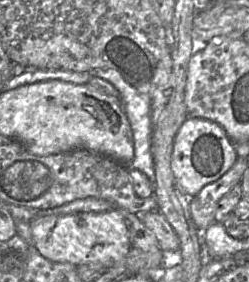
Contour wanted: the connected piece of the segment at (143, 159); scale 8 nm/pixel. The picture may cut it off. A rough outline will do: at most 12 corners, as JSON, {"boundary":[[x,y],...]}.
{"boundary":[[114,69],[89,72],[111,83],[131,126],[129,168],[155,186],[151,103]]}

